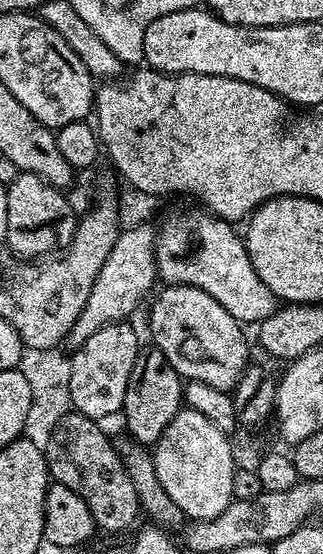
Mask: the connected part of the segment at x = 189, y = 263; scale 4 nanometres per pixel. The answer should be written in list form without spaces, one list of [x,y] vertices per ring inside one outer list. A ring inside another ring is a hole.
[[[207,211],[192,213],[188,217],[188,225],[184,221],[168,221],[164,225],[164,237],[156,242],[156,272],[161,282],[168,285],[193,285],[206,295],[218,299],[234,319],[245,326],[255,326],[257,323],[266,320],[278,308],[278,299],[258,279],[258,271],[254,271],[254,263],[250,263],[250,255],[244,246],[244,238],[239,232],[235,233],[233,226],[220,217],[214,217]]]

